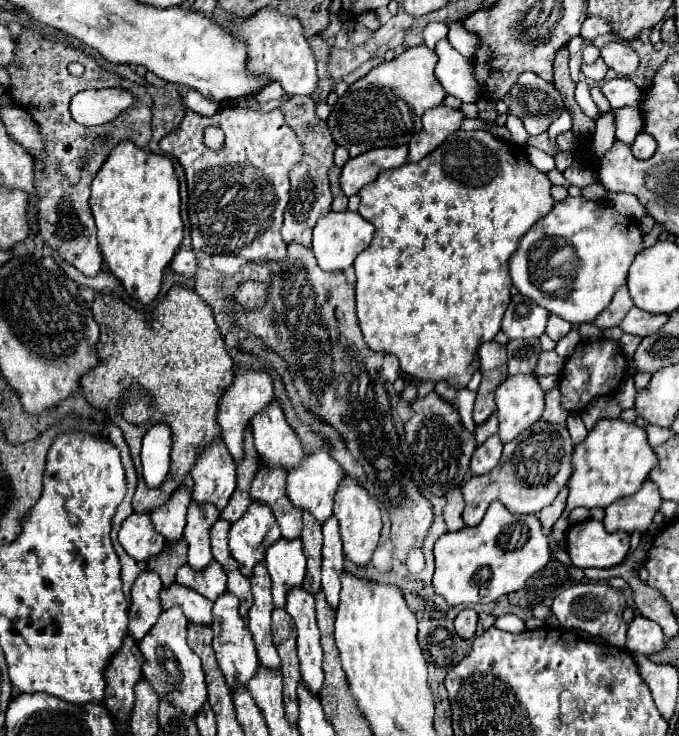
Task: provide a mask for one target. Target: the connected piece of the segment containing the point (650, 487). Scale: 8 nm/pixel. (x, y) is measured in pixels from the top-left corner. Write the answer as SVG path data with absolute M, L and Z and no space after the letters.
M646 480L636 494L620 498L606 508L604 528L608 532L624 530L628 534L632 532L648 534L652 518L658 512L660 504L662 498L660 492L656 490L656 484L652 480Z

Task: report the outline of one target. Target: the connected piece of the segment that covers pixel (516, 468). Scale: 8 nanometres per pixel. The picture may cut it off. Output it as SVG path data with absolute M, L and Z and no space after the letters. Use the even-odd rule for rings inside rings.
M544 420L536 422L524 434L520 434L520 438L504 444L502 458L494 470L490 470L484 476L472 476L468 482L464 482L464 486L460 488L466 502L462 512L464 524L478 526L490 502L494 500L500 500L512 514L538 514L544 506L554 502L556 494L568 482L572 472L572 464L570 464L572 450L574 450L574 442L562 424L550 424ZM536 434L540 434L540 446L536 446L530 458L524 458L524 446L530 444L532 436Z

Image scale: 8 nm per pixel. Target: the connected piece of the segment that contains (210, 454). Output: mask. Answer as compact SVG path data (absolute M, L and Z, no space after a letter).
M216 440L200 454L192 478L192 498L198 504L214 504L222 512L236 490L236 464L222 440Z

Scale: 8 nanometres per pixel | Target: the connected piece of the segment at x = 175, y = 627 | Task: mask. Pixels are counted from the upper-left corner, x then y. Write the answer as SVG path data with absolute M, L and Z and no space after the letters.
M172 608L160 614L158 622L138 642L138 646L144 656L144 666L142 666L144 680L154 688L158 698L168 698L168 702L172 702L172 706L180 706L180 710L184 710L188 718L196 718L204 702L208 702L208 698L206 698L206 684L200 658L196 658L196 654L186 644L186 630L188 630L188 620L178 608Z

